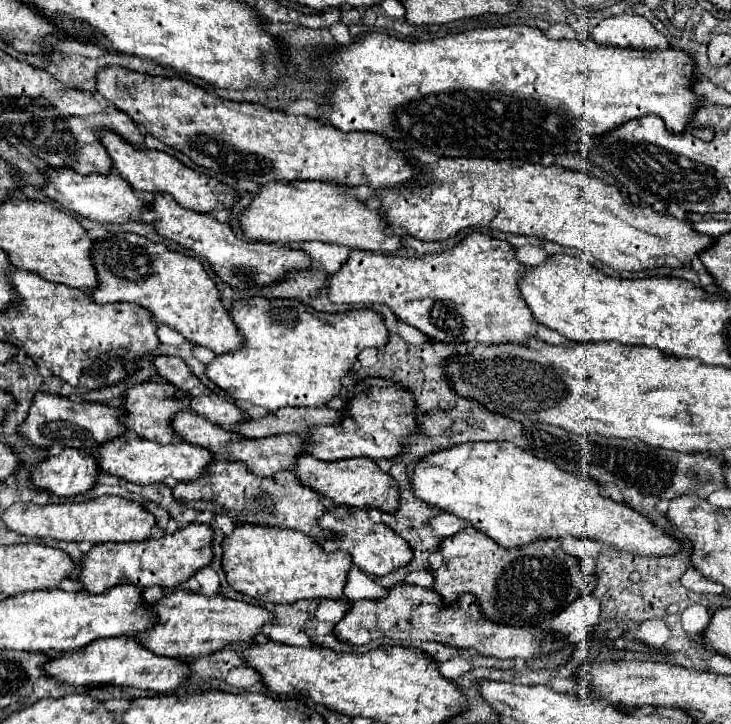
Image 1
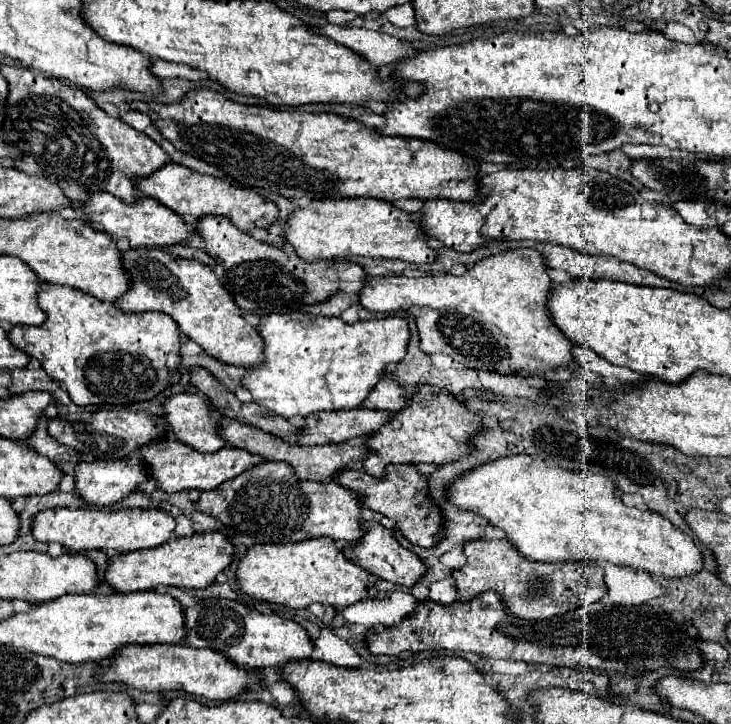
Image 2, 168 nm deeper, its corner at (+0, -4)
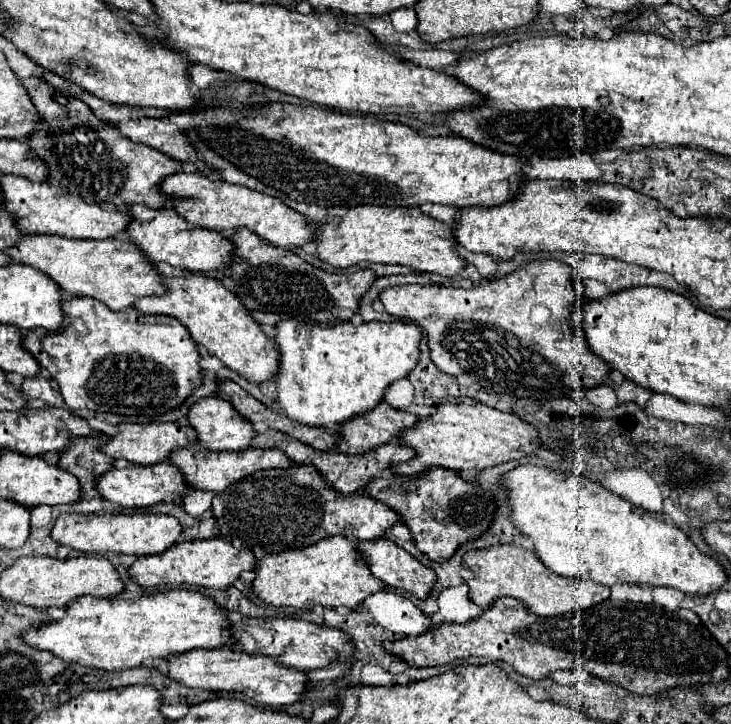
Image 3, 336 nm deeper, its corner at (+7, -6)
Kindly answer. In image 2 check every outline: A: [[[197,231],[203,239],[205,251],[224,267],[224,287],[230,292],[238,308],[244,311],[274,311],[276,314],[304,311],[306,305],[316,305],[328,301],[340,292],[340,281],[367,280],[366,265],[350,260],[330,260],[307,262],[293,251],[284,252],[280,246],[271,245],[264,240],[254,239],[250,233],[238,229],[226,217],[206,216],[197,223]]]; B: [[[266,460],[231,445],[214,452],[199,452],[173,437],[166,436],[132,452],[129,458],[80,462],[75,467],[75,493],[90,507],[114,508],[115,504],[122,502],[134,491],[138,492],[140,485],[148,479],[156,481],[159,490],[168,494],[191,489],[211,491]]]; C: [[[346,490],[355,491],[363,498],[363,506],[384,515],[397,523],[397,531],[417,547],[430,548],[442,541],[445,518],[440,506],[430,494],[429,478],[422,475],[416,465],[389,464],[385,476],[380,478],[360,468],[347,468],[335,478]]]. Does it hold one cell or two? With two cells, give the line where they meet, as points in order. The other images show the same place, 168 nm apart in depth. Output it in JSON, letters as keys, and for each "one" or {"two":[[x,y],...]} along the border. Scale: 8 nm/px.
{"A":"one","B":{"two":[[141,450],[140,455],[151,478]]},"C":"one"}

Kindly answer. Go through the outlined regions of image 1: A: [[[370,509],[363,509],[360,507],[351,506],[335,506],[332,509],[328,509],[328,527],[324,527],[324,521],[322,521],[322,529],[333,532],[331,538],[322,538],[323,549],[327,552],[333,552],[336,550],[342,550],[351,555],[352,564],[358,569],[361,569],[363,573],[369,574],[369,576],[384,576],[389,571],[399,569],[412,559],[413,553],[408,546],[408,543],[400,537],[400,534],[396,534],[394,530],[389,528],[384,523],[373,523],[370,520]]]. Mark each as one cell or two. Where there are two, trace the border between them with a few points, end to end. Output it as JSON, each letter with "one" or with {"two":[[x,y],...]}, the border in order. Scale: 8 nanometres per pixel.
{"A":"one"}

